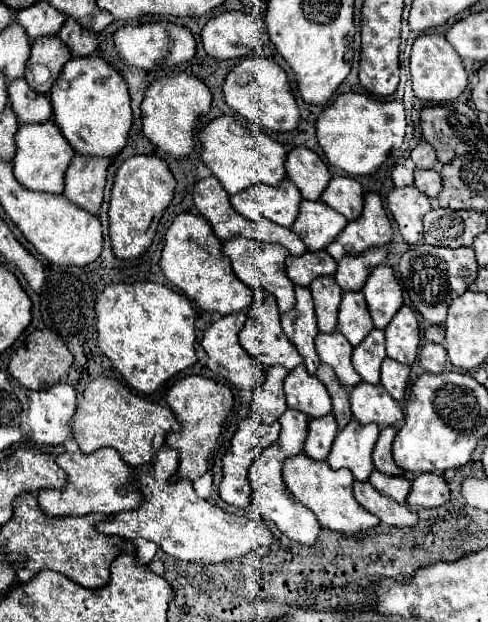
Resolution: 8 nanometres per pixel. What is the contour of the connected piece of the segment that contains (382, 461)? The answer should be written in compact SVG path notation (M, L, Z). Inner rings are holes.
M397 427L381 429L375 449L373 449L373 465L375 465L375 469L379 469L381 473L387 473L387 475L405 475L405 471L399 469L391 457L391 443L393 443L395 435L397 435Z

